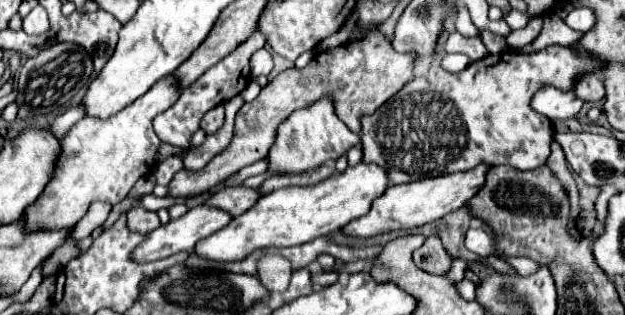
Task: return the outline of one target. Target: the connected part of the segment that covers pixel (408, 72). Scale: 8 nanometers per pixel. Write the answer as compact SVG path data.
M372 31L372 35L368 35L368 39L362 39L360 43L346 43L332 51L318 53L302 71L298 71L296 67L282 71L272 79L272 83L268 83L262 89L262 93L254 101L244 103L244 107L238 111L232 143L222 153L218 153L216 159L208 163L208 167L198 171L180 169L168 185L170 195L184 197L184 195L204 193L210 187L228 179L230 175L238 173L242 167L248 167L264 159L276 139L278 125L292 111L312 105L314 99L320 99L326 93L330 93L334 99L338 119L352 133L360 133L360 115L370 115L392 95L396 95L404 87L404 83L412 79L414 61L416 61L414 51L398 53L380 31Z

